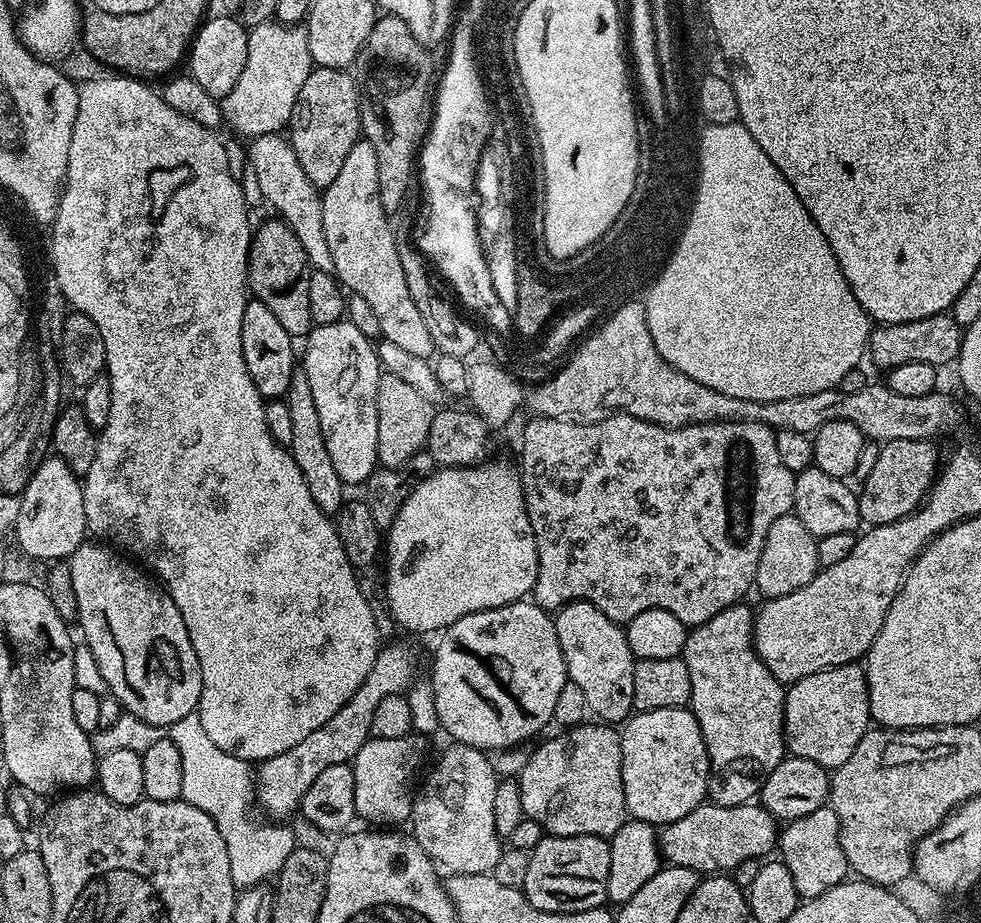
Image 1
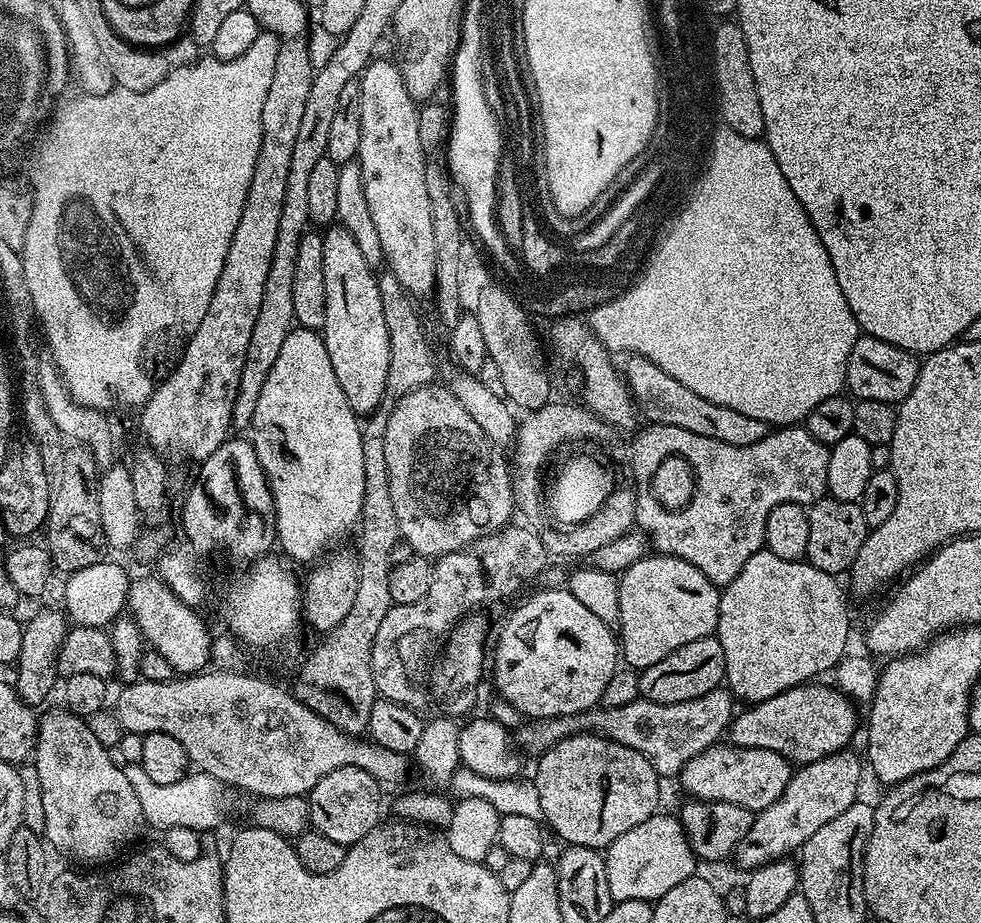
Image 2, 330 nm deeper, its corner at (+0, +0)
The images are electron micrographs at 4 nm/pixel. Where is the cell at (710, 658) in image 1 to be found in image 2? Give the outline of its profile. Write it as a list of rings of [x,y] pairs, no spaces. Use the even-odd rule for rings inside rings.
[[[761,550],[755,552],[744,564],[744,569],[734,578],[734,582],[723,585],[720,593],[720,605],[718,606],[718,622],[715,635],[724,651],[724,678],[726,687],[737,701],[748,700],[749,705],[760,704],[764,700],[774,698],[786,690],[796,688],[799,684],[809,683],[813,678],[820,678],[823,672],[831,673],[836,665],[844,659],[848,648],[848,604],[844,601],[844,592],[840,589],[841,581],[835,576],[818,570],[813,564],[804,560],[787,560],[778,558],[778,554]]]

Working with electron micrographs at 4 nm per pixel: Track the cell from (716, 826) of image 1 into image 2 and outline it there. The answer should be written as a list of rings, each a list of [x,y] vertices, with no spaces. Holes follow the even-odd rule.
[[[657,814],[646,818],[639,826],[634,826],[634,830],[626,830],[622,838],[614,838],[614,842],[608,845],[603,853],[604,865],[606,866],[606,882],[610,882],[610,894],[613,901],[622,900],[647,900],[655,902],[666,894],[666,890],[674,890],[678,882],[686,882],[697,871],[698,857],[693,852],[690,842],[686,838],[684,828],[680,825],[679,819],[675,815],[663,816]]]

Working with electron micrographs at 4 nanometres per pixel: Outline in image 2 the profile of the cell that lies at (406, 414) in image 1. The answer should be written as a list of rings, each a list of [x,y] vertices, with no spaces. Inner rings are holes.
[[[439,383],[423,384],[420,388],[414,388],[403,393],[404,396],[388,412],[388,421],[386,422],[386,470],[390,470],[390,499],[394,501],[394,511],[398,513],[398,526],[400,534],[405,545],[412,547],[411,551],[418,556],[427,556],[429,558],[439,558],[450,554],[451,552],[463,552],[466,548],[471,548],[476,541],[481,540],[484,536],[489,536],[492,532],[501,531],[509,527],[511,516],[514,516],[514,478],[509,472],[510,464],[504,461],[504,456],[499,447],[492,443],[490,438],[466,414],[466,406],[454,398],[454,394],[447,387],[439,388]]]

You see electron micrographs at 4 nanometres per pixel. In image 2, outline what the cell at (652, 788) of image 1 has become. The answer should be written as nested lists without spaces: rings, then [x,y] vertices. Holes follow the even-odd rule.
[[[728,742],[714,744],[702,754],[690,758],[686,766],[681,768],[678,783],[688,791],[689,797],[697,800],[713,800],[714,802],[730,802],[734,806],[742,806],[752,813],[762,811],[766,806],[773,804],[786,790],[790,782],[794,768],[782,754],[774,750],[762,750],[761,748],[738,748]]]

